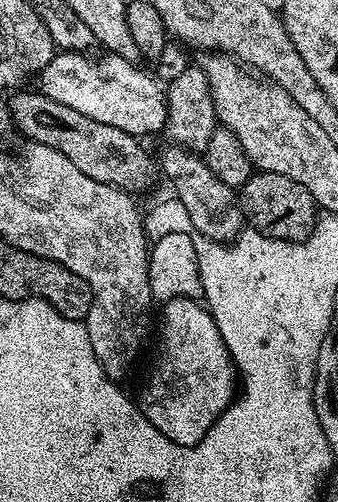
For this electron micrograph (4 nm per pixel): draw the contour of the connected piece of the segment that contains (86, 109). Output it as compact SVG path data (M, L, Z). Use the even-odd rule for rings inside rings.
M61 51L54 56L47 67L41 69L37 77L38 90L95 119L95 123L107 123L107 127L119 127L132 137L145 139L148 133L161 133L169 119L169 102L166 90L149 73L144 73L140 64L123 59L119 55L105 51L102 57L89 57L85 51Z

